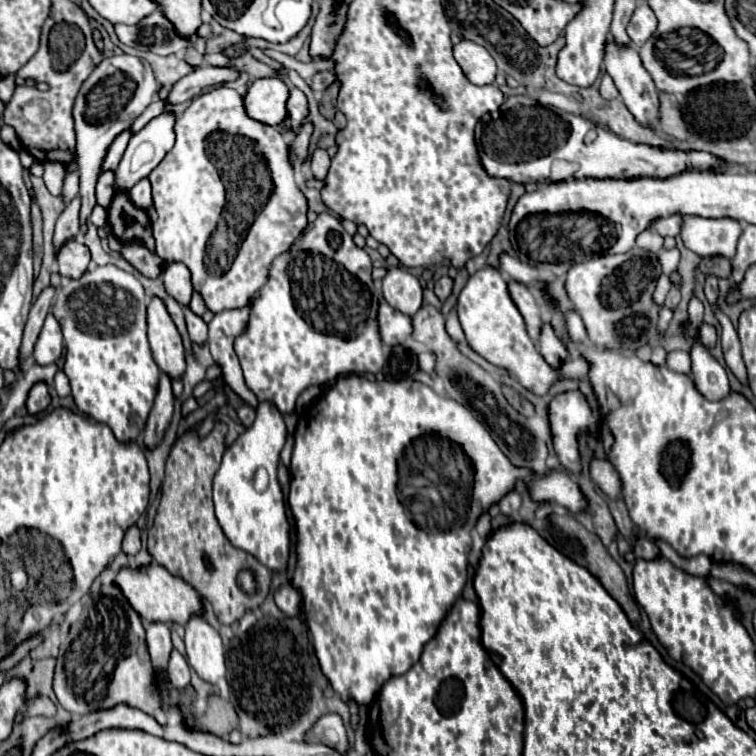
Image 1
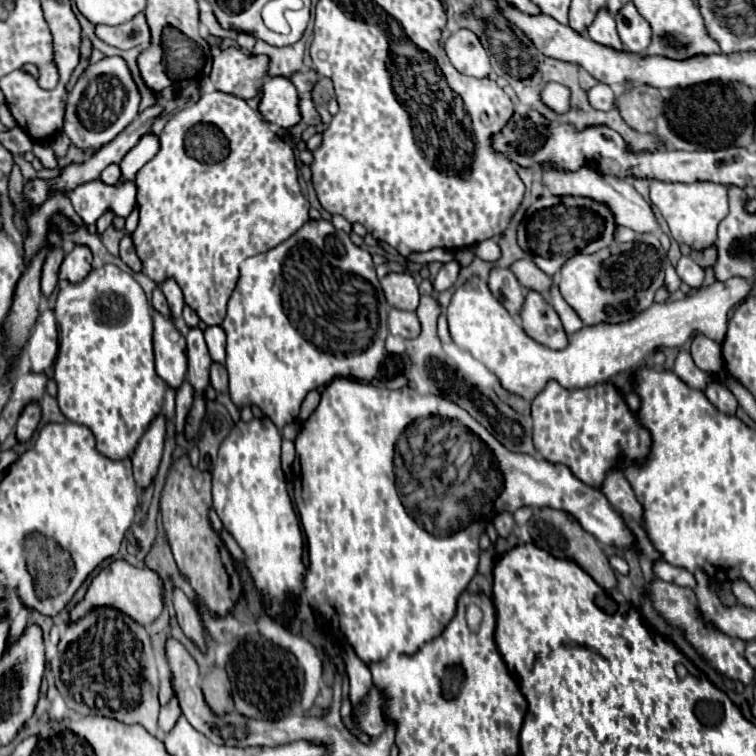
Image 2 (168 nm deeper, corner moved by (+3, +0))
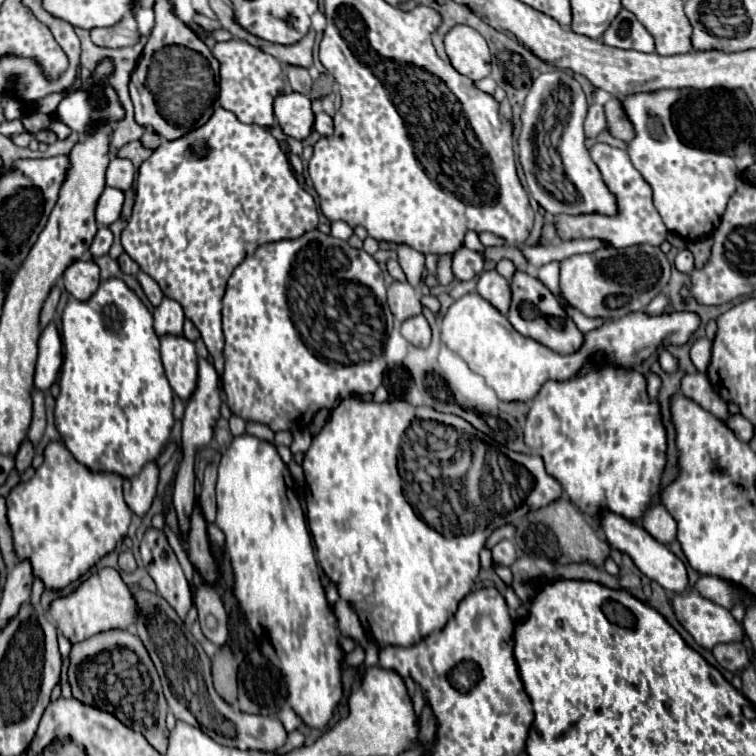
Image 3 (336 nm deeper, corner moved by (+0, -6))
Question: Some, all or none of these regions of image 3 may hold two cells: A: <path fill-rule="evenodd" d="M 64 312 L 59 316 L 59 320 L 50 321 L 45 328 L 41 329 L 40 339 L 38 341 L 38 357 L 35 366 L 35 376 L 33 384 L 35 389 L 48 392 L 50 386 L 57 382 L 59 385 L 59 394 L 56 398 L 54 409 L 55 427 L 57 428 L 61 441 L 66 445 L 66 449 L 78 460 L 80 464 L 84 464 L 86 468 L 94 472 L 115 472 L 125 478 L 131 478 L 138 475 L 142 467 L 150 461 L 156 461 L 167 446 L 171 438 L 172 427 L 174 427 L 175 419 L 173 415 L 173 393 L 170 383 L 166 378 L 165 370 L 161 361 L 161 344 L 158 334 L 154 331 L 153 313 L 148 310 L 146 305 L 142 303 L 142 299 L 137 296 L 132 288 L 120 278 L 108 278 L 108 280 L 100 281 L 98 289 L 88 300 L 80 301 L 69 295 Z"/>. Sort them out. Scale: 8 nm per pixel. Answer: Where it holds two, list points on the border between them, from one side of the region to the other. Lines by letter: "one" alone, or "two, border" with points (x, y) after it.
A: two, border (59, 324), (62, 363), (57, 381)

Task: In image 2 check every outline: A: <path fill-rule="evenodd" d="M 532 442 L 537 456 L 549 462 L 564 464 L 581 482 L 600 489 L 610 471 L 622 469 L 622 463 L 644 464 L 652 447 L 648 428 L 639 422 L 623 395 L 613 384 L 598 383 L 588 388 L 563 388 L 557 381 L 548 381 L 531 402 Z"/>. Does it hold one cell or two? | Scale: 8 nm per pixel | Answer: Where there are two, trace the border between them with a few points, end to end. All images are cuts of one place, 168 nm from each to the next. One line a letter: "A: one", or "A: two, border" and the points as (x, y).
A: one

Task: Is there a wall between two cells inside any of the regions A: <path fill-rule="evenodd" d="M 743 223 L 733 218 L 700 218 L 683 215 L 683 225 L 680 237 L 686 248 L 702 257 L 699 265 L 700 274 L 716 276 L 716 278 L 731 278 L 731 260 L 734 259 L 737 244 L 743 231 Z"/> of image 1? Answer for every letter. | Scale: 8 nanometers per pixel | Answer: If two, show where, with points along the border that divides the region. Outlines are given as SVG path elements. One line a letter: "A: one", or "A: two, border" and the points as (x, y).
A: two, border (702, 257), (721, 255), (730, 260)

